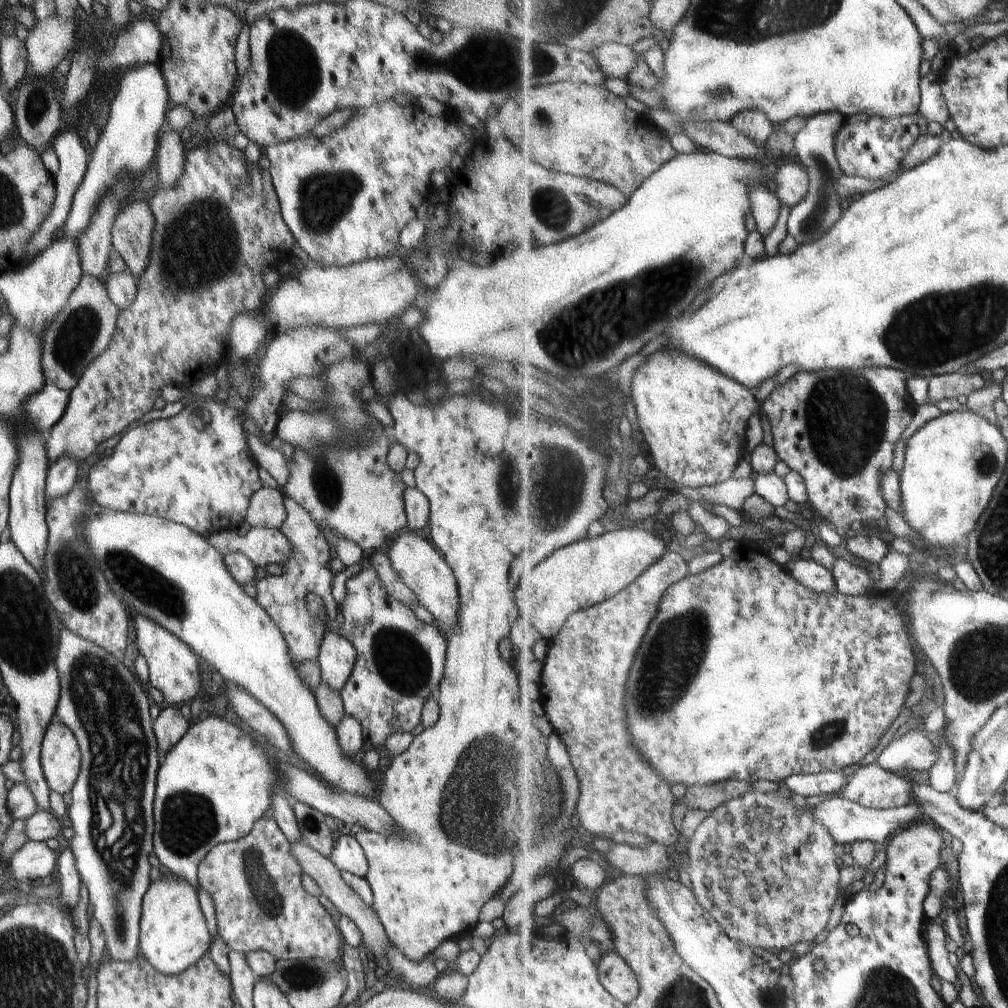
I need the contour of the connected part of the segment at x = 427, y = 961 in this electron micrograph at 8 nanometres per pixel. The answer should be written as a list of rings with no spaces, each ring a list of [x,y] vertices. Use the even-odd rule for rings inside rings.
[[[391,944],[387,954],[388,962],[385,967],[394,970],[398,976],[410,984],[411,989],[418,990],[436,980],[440,973],[435,967],[434,957],[428,956],[419,963],[408,960],[396,947]]]

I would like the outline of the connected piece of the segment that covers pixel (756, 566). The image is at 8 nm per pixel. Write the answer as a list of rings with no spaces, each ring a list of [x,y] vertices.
[[[744,550],[744,552],[736,552],[728,558],[710,567],[701,573],[695,575],[689,574],[684,580],[673,584],[672,587],[666,591],[665,598],[661,602],[661,610],[657,614],[657,618],[653,620],[653,624],[649,630],[648,640],[646,644],[642,646],[642,656],[638,656],[638,664],[634,664],[634,676],[630,676],[630,724],[634,724],[634,740],[638,740],[638,750],[645,756],[646,762],[657,771],[657,773],[664,777],[672,784],[683,784],[689,791],[696,788],[698,785],[711,786],[719,785],[724,781],[744,781],[747,783],[756,782],[756,780],[771,780],[772,782],[784,782],[787,781],[792,775],[812,774],[812,773],[825,773],[828,771],[843,771],[844,768],[851,767],[852,764],[860,764],[860,760],[864,760],[864,756],[868,756],[880,742],[882,742],[882,736],[892,728],[892,724],[898,720],[898,716],[904,712],[908,695],[911,691],[911,684],[914,675],[916,674],[916,652],[914,652],[914,646],[910,642],[910,634],[908,634],[908,624],[906,624],[906,617],[903,615],[896,604],[890,600],[890,598],[884,598],[882,594],[868,594],[862,596],[852,596],[846,593],[841,593],[837,590],[836,594],[827,595],[820,594],[811,590],[807,586],[804,586],[801,582],[798,582],[793,576],[790,576],[788,570],[783,565],[774,564],[768,553],[756,552],[756,550]]]

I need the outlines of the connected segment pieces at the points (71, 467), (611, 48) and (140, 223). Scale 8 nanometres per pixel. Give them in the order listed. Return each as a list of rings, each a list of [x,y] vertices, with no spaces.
[[[73,456],[60,457],[50,464],[47,470],[45,486],[45,502],[69,493],[76,484],[78,460]]]
[[[606,43],[593,51],[608,77],[622,78],[628,81],[633,68],[642,55],[636,54],[632,47],[620,43]]]
[[[134,200],[132,204],[127,202],[126,208],[124,208],[124,205],[122,206],[111,228],[113,247],[124,259],[126,266],[129,268],[128,272],[131,273],[135,280],[145,271],[148,264],[154,223],[154,215],[150,210],[149,203]]]

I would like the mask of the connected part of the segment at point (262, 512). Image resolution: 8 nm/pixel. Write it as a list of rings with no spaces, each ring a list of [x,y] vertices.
[[[262,487],[250,497],[245,521],[254,528],[279,529],[287,517],[284,499],[280,488]]]

